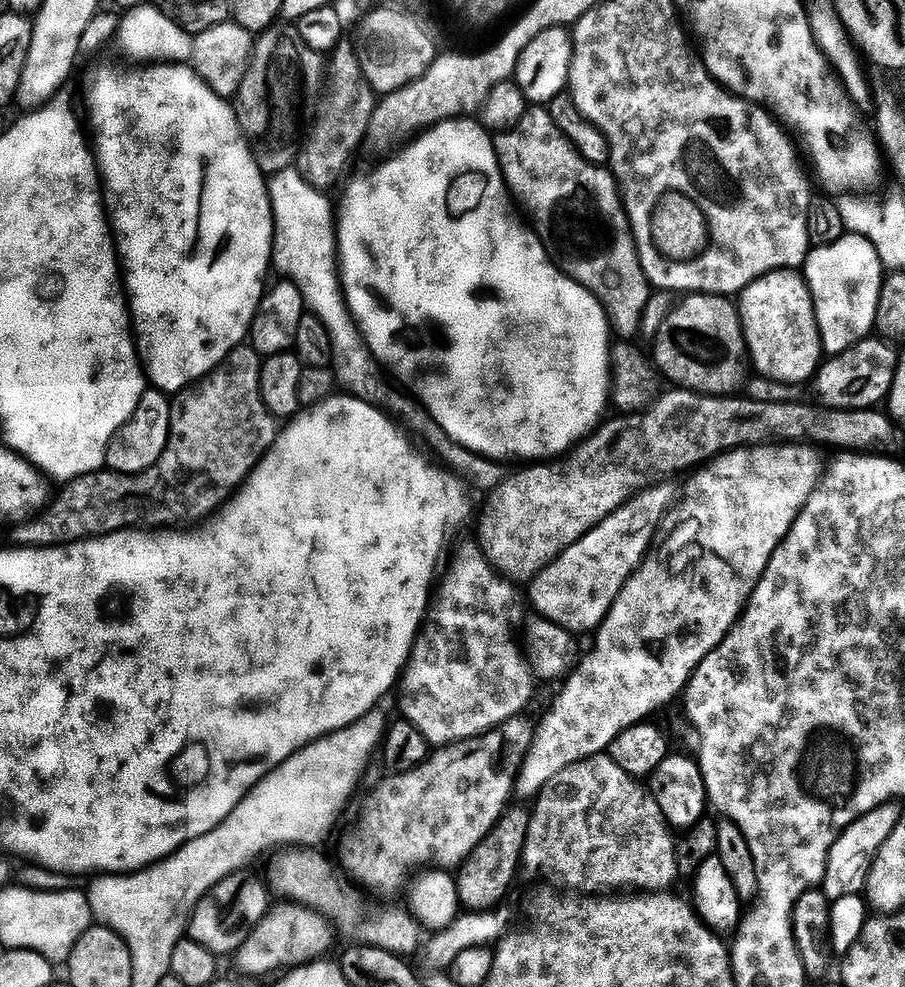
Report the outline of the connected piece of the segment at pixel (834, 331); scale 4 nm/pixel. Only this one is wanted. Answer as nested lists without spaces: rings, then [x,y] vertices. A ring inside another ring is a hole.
[[[846,234],[833,244],[813,247],[802,275],[808,281],[812,301],[816,303],[820,342],[829,357],[842,355],[844,344],[853,348],[873,335],[880,319],[880,296],[884,293],[886,267],[867,237]]]

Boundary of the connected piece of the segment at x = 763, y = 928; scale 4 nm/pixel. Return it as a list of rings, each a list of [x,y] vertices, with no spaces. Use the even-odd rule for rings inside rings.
[[[788,828],[788,832],[768,832],[768,836],[760,836],[764,852],[756,852],[756,840],[752,840],[752,836],[742,838],[751,852],[759,882],[757,897],[744,916],[745,923],[752,927],[753,938],[760,940],[758,950],[766,956],[772,956],[772,952],[792,952],[792,956],[800,956],[792,930],[793,908],[802,894],[823,883],[831,848],[824,844],[824,852],[820,852],[816,840],[800,840],[800,836],[792,836],[792,828]],[[804,844],[812,844],[812,848],[804,848]]]

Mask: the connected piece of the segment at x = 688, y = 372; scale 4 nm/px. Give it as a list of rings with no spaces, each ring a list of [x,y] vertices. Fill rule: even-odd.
[[[688,294],[679,301],[677,307],[669,314],[667,320],[670,330],[668,331],[668,340],[664,341],[664,362],[662,365],[663,371],[672,372],[673,385],[679,386],[681,389],[690,391],[690,392],[702,392],[705,394],[728,394],[732,391],[735,391],[736,388],[745,383],[746,375],[744,376],[744,364],[749,363],[750,357],[748,355],[748,343],[744,341],[744,327],[740,321],[740,310],[739,307],[729,297],[727,296],[710,296],[707,294]]]

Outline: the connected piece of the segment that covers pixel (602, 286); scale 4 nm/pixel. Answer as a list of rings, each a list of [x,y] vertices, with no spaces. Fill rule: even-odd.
[[[544,106],[529,107],[515,129],[501,131],[494,143],[511,195],[532,211],[534,219],[541,220],[558,239],[564,240],[560,244],[564,251],[563,271],[600,301],[615,335],[616,332],[620,335],[617,337],[639,337],[643,312],[654,288],[649,273],[648,276],[644,273],[644,264],[636,249],[636,236],[632,233],[633,221],[628,209],[624,207],[624,197],[616,183],[616,177],[607,167],[586,162],[586,158],[582,158],[582,154],[578,154],[576,147],[562,134],[562,130],[558,130],[551,111]]]

